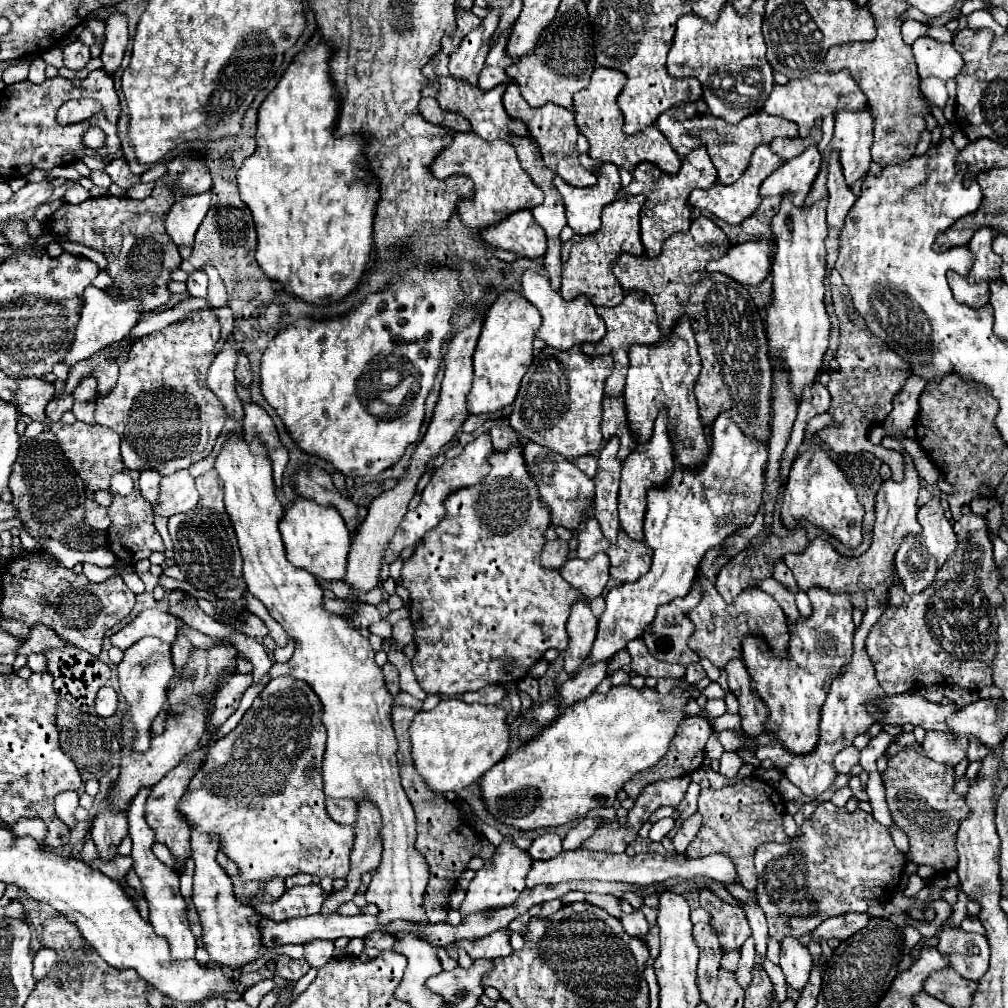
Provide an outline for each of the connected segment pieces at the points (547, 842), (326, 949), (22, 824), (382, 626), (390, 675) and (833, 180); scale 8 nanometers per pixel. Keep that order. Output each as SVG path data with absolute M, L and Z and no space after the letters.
M554 832L536 838L532 842L530 850L528 850L528 854L532 856L532 860L550 860L550 858L558 856L560 852L562 852L562 840Z
M314 940L310 944L304 946L304 958L308 960L310 966L314 968L320 968L324 966L330 958L332 958L332 952L334 952L334 942L328 942L328 940Z
M38 818L32 820L18 820L12 828L10 828L16 836L32 836L34 840L42 842L42 838L46 836L46 824Z
M382 620L380 622L378 622L378 623L372 624L368 629L370 630L370 632L372 634L380 636L382 639L389 639L389 638L391 638L392 627L385 620Z
M386 662L386 664L382 666L382 670L384 670L384 678L386 678L388 690L390 690L394 696L398 696L400 686L398 686L398 670L396 670L396 666L390 664L390 662Z
M836 154L830 156L828 170L830 170L828 172L828 192L830 192L830 198L828 198L828 226L842 228L848 210L856 202L856 196L852 194L852 190L844 182L842 168L840 168L840 162L838 162Z

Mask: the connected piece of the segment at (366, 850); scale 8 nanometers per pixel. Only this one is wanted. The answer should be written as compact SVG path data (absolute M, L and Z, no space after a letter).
M362 802L358 806L358 820L356 820L356 836L354 836L354 848L350 850L350 874L346 876L348 886L342 890L336 890L334 896L328 896L328 900L322 906L322 916L334 914L336 908L348 900L354 898L360 882L360 876L364 872L376 870L382 856L382 840L380 840L380 812L368 802Z

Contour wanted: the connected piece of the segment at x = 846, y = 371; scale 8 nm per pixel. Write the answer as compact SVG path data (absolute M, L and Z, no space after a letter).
M832 270L828 280L832 290L834 312L840 318L840 346L836 350L836 360L840 368L830 374L830 382L828 382L828 390L832 394L832 406L828 408L828 414L834 420L832 428L822 428L820 432L816 432L816 436L820 438L820 442L826 442L830 450L836 454L872 452L876 458L880 458L890 466L894 480L902 480L902 472L900 472L902 456L894 450L886 450L884 446L874 446L868 440L868 430L874 424L884 422L892 412L892 398L908 380L910 364L906 364L906 360L902 360L896 352L892 352L882 338L872 336L864 320L858 318L856 310L852 308L850 292L836 270Z

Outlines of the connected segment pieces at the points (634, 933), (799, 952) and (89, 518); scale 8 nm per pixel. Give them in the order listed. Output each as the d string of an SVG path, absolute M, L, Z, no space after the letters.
M634 910L632 914L624 914L618 918L624 926L624 930L632 936L632 938L640 938L640 940L646 940L648 936L648 922L642 914L642 910Z
M786 936L782 940L780 968L786 976L788 986L792 986L798 992L802 990L802 986L806 986L806 980L810 978L810 968L812 968L812 956L808 948L798 942L798 938Z
M88 490L88 500L86 500L86 512L84 512L84 524L98 528L98 530L106 530L110 526L110 518L106 516L106 508L98 506L94 500L94 492Z

